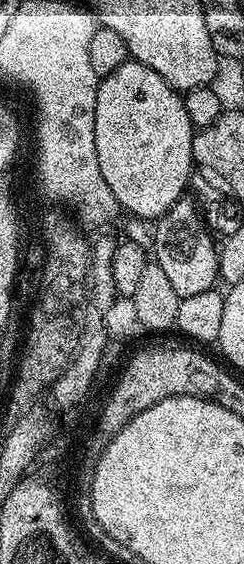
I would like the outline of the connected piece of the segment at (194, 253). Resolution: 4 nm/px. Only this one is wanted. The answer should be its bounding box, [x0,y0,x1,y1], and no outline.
[152,197,219,297]

